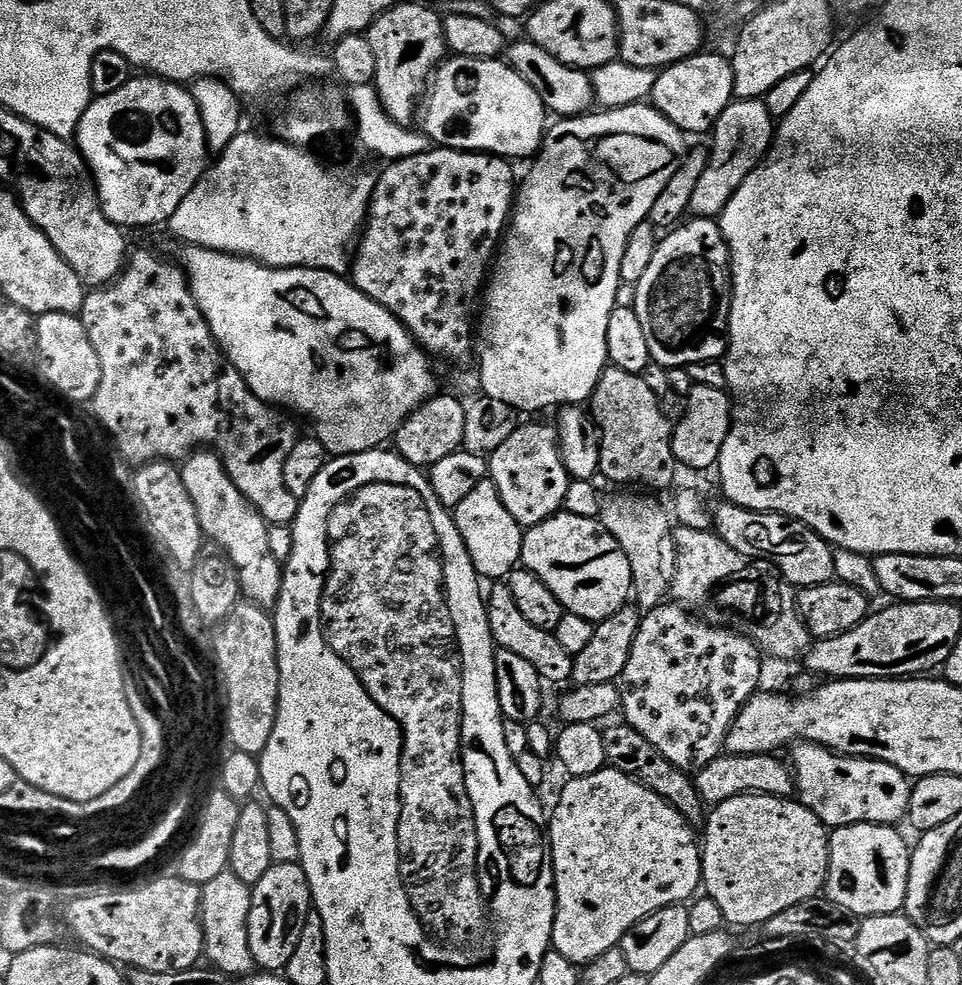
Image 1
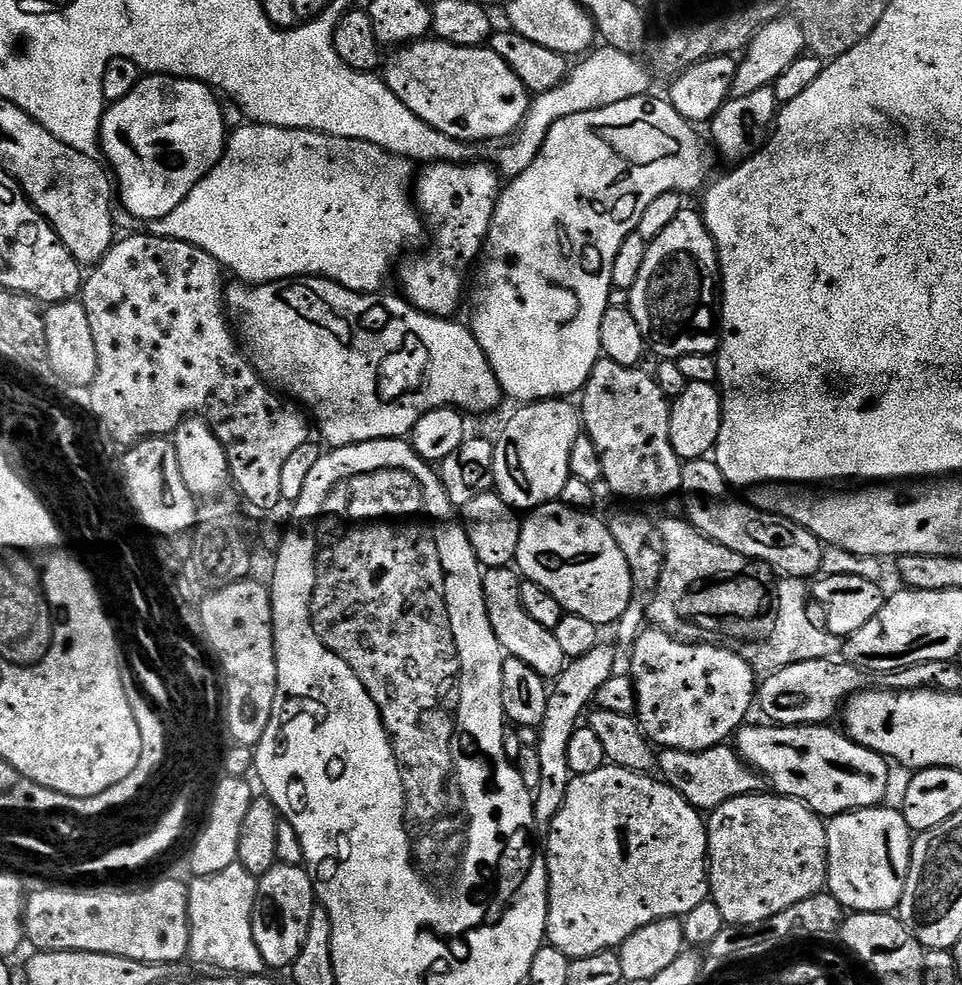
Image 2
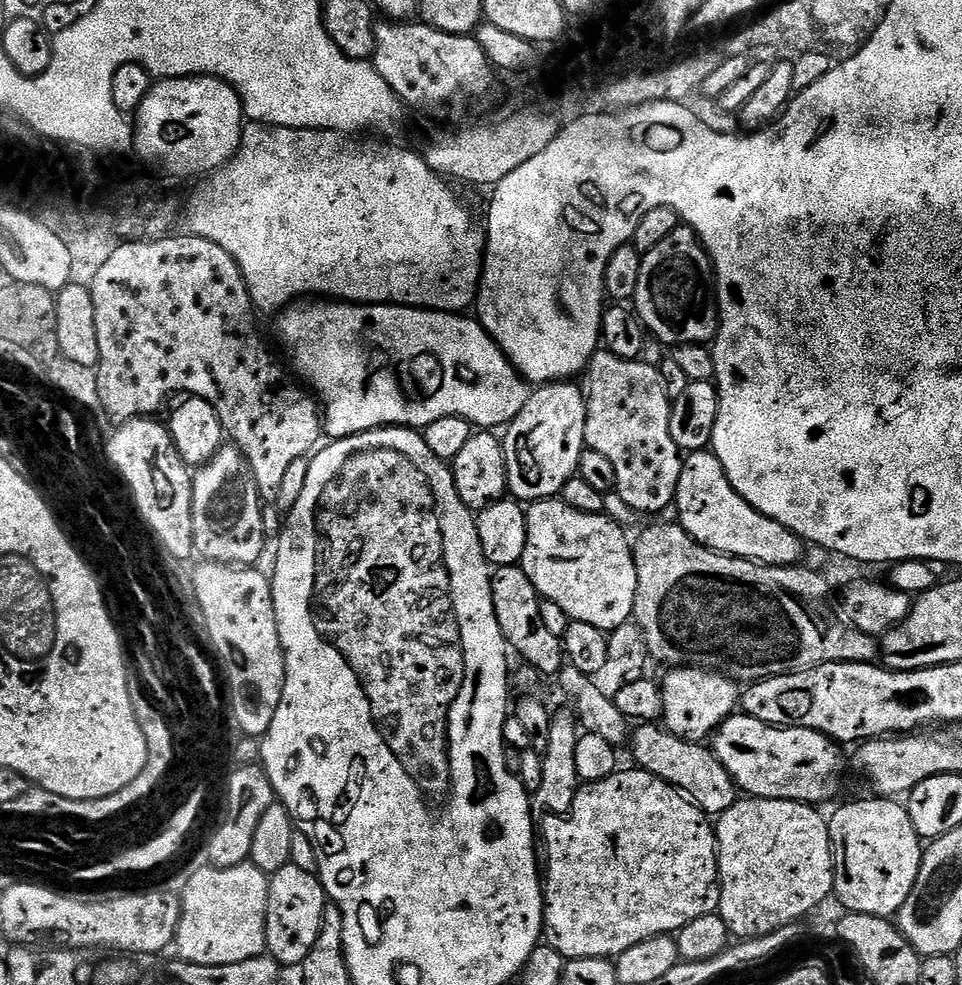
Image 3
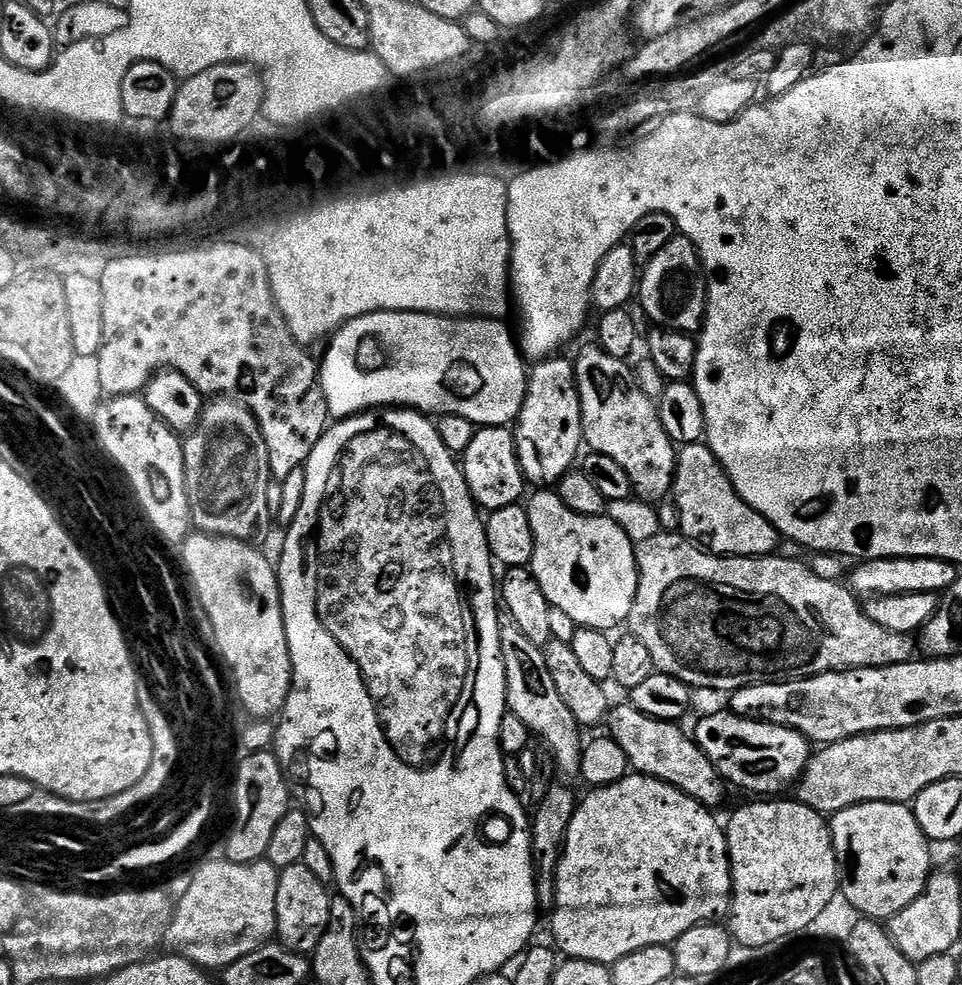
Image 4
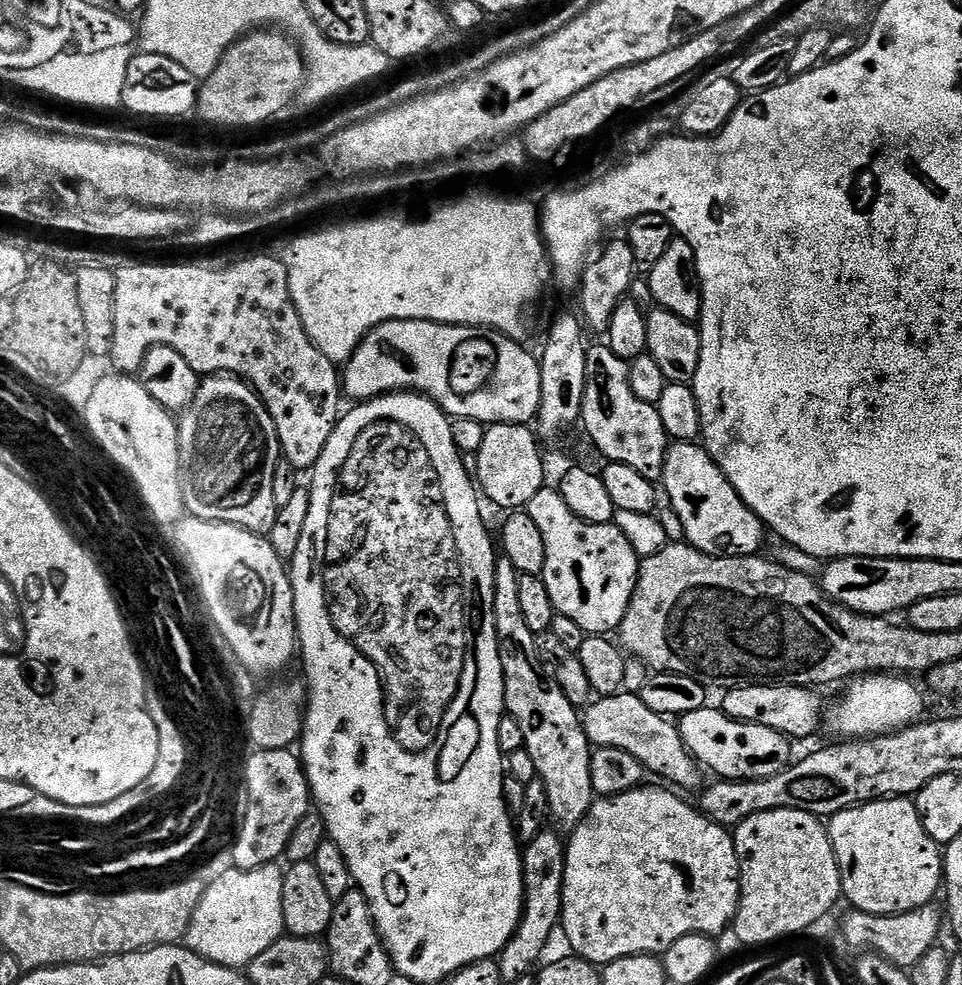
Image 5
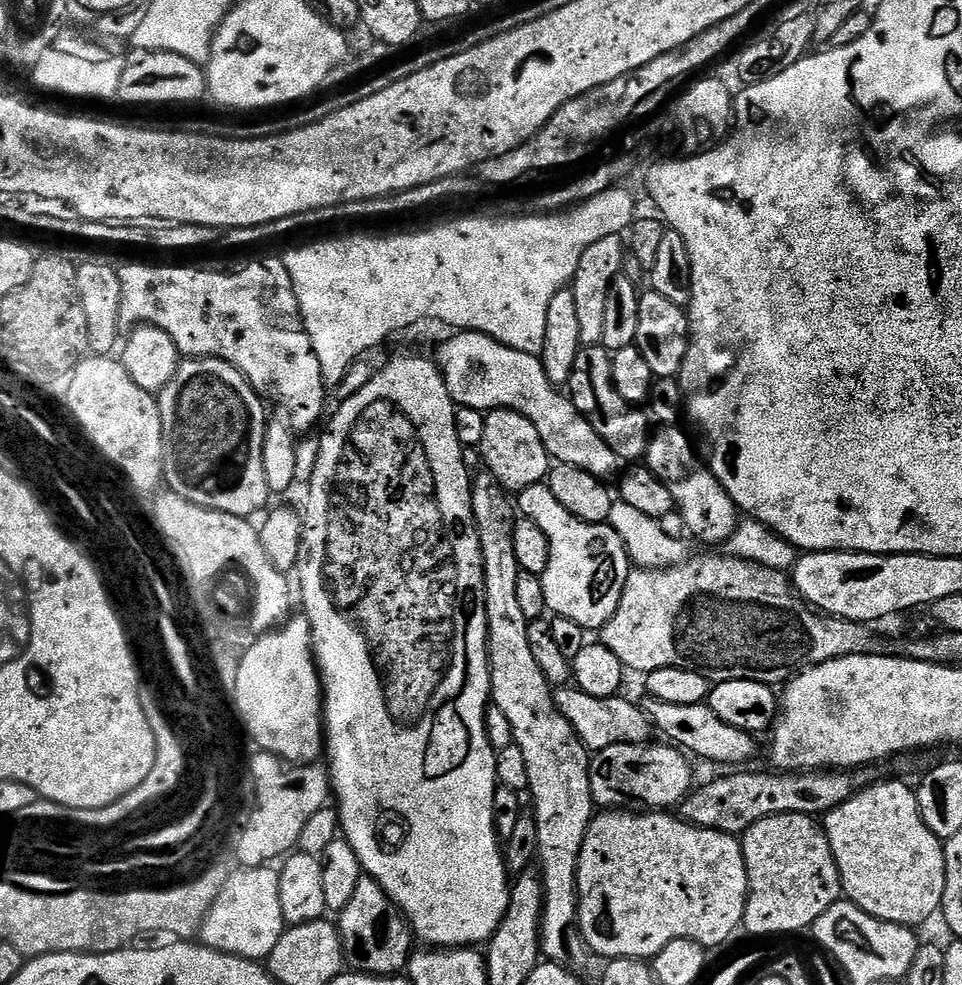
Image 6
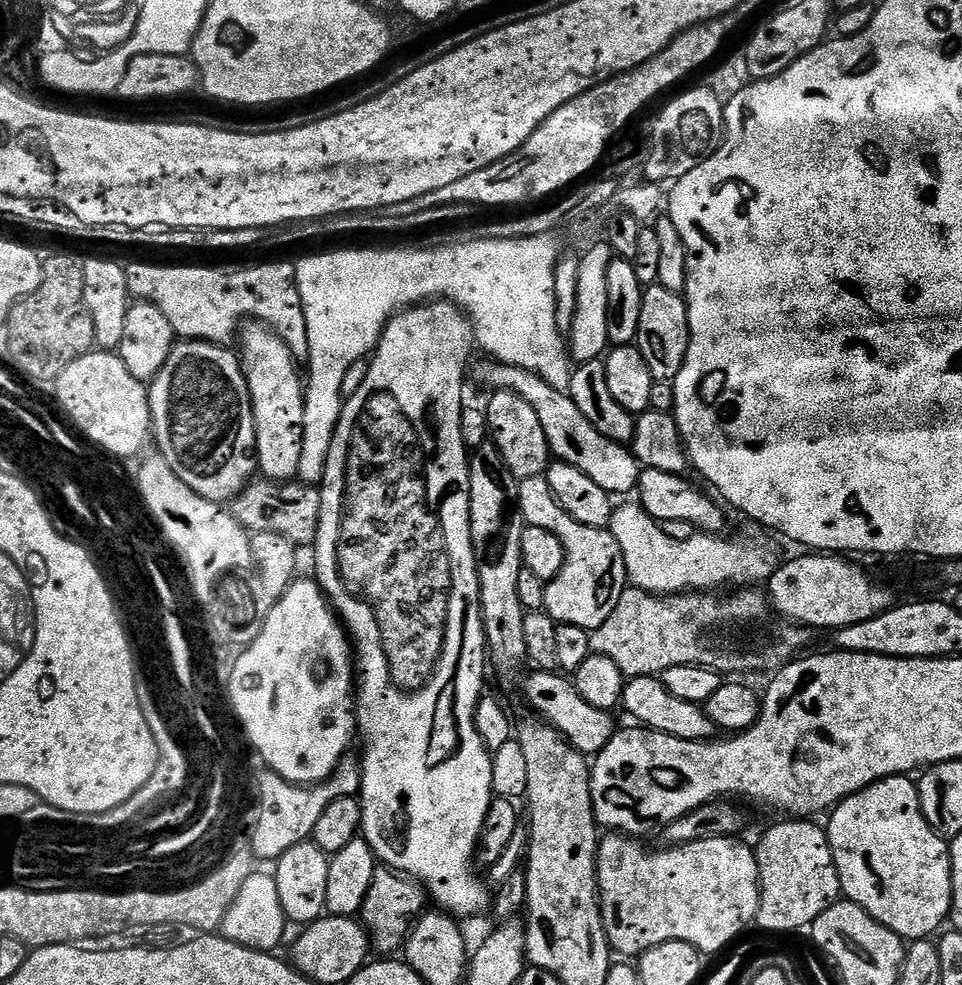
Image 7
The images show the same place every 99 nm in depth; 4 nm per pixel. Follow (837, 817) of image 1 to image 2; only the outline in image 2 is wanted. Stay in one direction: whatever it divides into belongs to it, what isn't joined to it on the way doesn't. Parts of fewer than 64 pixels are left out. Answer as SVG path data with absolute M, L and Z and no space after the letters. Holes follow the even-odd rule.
M804 724L801 728L744 726L735 733L734 747L746 763L755 768L778 796L788 796L802 802L811 812L821 818L841 816L844 812L857 812L859 808L879 808L888 796L889 761L866 746L848 739L843 731L823 724Z

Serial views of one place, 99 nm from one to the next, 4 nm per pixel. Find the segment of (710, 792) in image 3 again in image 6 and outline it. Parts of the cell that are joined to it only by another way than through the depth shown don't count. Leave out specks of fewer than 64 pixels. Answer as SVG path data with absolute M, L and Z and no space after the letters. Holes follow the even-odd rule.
M564 686L555 693L558 710L574 726L578 738L589 753L595 754L615 744L647 744L653 739L654 725L643 707L623 700L617 694L610 698L594 698L575 686Z

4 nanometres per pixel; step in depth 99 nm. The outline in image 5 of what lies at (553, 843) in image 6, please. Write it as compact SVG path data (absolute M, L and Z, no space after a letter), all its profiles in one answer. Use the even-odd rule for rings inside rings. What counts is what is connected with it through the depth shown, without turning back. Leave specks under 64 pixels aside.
M500 558L496 561L496 585L494 586L494 622L496 623L496 636L500 639L500 657L502 658L502 674L504 675L504 707L507 715L513 716L518 722L518 727L522 729L522 738L524 739L523 749L528 751L530 758L533 759L536 767L536 775L541 782L545 784L546 798L549 799L548 816L552 820L556 819L558 823L565 824L568 830L571 830L588 815L594 803L594 793L592 790L592 779L590 778L590 762L594 751L593 745L588 742L588 735L584 733L584 721L581 713L578 711L577 705L570 702L570 698L566 698L566 694L562 694L562 690L558 690L558 686L553 682L552 677L544 671L540 655L536 649L536 637L530 630L530 626L526 626L526 618L522 618L522 606L518 606L518 582L520 576L517 573L515 566L509 560Z

